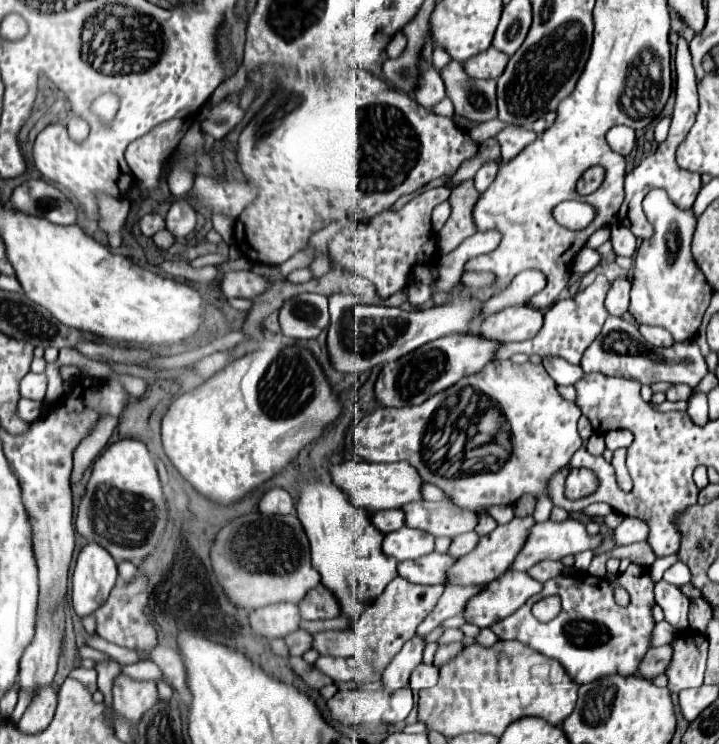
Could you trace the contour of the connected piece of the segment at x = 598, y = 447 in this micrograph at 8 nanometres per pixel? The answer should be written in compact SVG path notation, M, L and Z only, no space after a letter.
M593 434L589 440L587 440L587 452L593 454L593 456L601 456L603 450L605 450L605 442L603 442L603 436L601 434Z

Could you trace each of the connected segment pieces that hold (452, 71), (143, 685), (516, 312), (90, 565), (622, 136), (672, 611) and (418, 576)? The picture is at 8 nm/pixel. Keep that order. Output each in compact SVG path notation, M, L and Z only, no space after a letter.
M449 62L441 72L447 88L447 98L455 104L455 114L473 120L487 122L497 118L495 80L475 80L463 72L461 62Z
M119 674L113 680L113 708L117 714L129 718L133 724L141 720L145 710L157 702L155 682L133 680L127 674Z
M509 306L501 312L489 314L483 318L481 326L477 326L477 334L487 340L509 344L533 338L537 330L541 330L543 314L533 306Z
M89 542L77 556L71 580L73 608L79 616L89 616L107 602L117 580L117 564L105 548Z
M613 126L613 130L607 132L607 144L617 154L627 156L635 146L635 130L629 126Z
M661 580L655 584L655 602L663 608L665 620L675 628L675 630L685 630L687 624L687 610L689 610L689 598L683 596L683 592Z
M431 552L413 562L399 562L399 576L413 584L443 584L445 574L455 558L439 552Z

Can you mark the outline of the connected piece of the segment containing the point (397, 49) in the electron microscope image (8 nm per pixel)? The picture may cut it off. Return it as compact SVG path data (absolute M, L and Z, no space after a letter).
M399 30L399 32L391 38L391 42L387 44L385 52L387 52L387 56L389 56L389 58L397 58L397 56L405 50L405 46L407 46L407 38L405 38L403 30Z

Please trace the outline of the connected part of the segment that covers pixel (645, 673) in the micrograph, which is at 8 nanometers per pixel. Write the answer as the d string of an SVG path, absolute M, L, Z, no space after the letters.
M659 646L659 648L649 648L643 656L643 660L639 662L639 670L637 674L643 678L655 678L659 674L665 672L665 666L669 666L671 658L671 648L669 646Z

